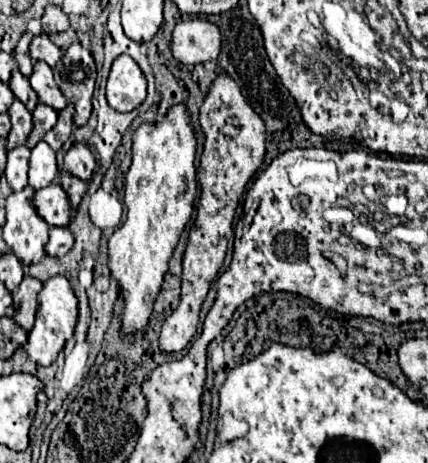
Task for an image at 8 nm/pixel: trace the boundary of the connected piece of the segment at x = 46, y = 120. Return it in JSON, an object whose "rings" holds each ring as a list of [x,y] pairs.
{"rings":[[[38,104],[36,110],[32,112],[32,132],[26,140],[26,146],[34,148],[44,138],[44,134],[56,124],[56,118],[58,118],[58,114],[54,108],[50,108],[46,104]]]}

